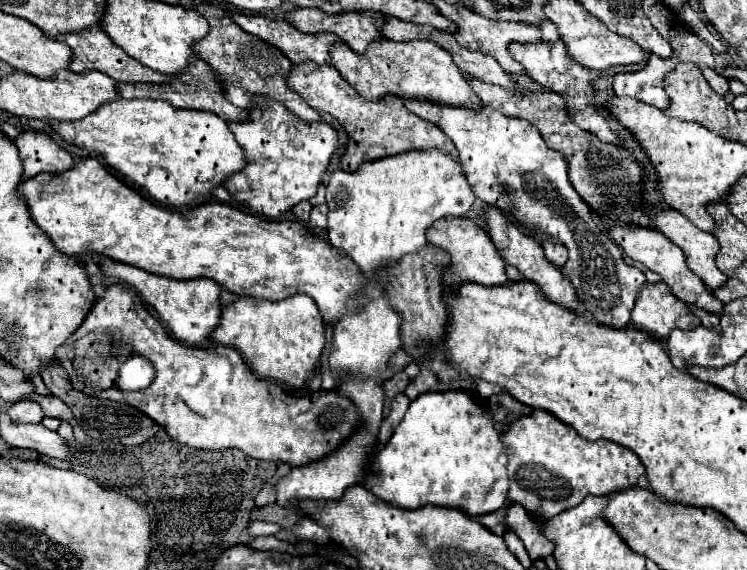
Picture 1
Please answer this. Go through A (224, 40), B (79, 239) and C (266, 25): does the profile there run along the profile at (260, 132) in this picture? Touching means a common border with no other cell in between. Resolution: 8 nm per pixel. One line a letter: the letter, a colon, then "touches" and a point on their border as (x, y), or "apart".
A: touches (285, 107)
B: touches (264, 216)
C: apart

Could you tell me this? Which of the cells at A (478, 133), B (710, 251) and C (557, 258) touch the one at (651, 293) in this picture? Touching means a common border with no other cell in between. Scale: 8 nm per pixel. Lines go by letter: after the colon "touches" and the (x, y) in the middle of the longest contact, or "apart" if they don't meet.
A: touches (634, 304)
B: apart
C: apart

